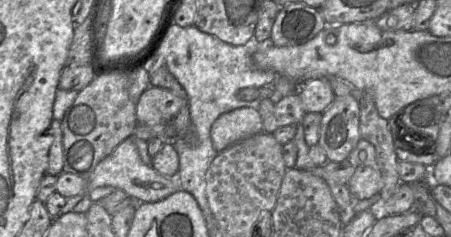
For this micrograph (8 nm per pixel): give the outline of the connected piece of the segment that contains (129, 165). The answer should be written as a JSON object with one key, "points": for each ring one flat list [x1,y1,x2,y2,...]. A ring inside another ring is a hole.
{"points":[[131,136,124,140,114,151,97,164,87,182,87,191,98,187,112,186,125,192,136,203,154,203,161,201,181,190,178,176,165,177,151,165,146,165,139,156,138,149]]}

